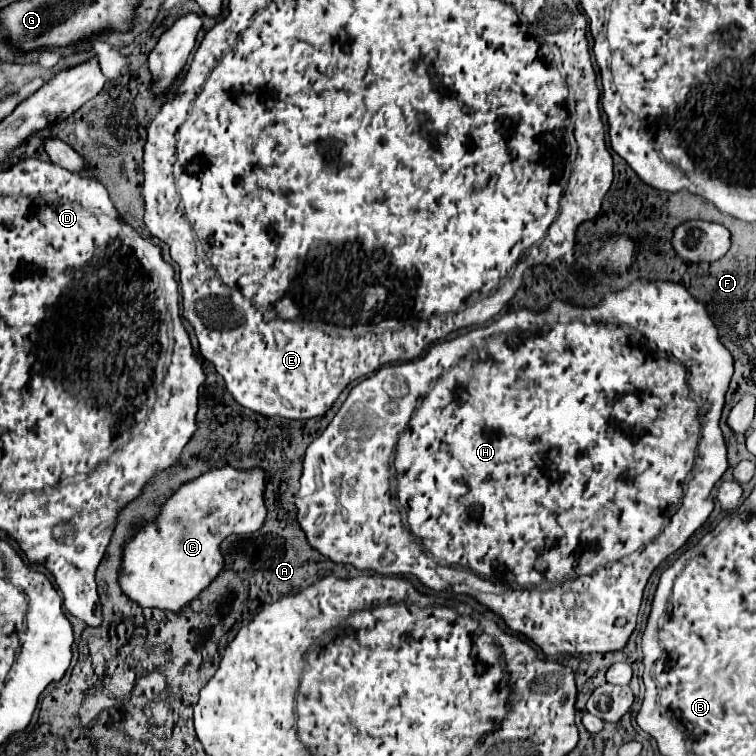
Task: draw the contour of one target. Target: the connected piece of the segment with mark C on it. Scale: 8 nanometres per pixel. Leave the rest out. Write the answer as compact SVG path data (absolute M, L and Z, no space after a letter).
M223 466L209 470L191 484L183 484L171 496L157 522L145 524L125 546L119 584L123 592L141 608L181 610L201 590L205 590L223 568L219 544L231 534L257 532L265 522L265 474L255 470L235 470Z

